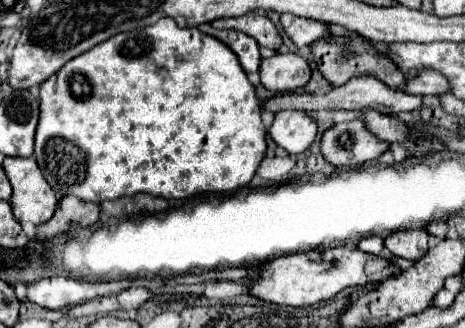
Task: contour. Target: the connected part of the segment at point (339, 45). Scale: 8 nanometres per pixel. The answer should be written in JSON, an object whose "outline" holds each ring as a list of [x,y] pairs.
{"outline":[[[337,36],[323,38],[323,40],[317,40],[315,44],[311,44],[311,52],[315,56],[319,72],[333,86],[343,86],[355,76],[373,76],[373,78],[381,80],[383,84],[387,84],[389,88],[395,88],[395,90],[405,86],[403,72],[387,56],[379,54],[371,44],[367,44],[367,40],[361,36],[355,36],[355,38],[337,38]]]}

